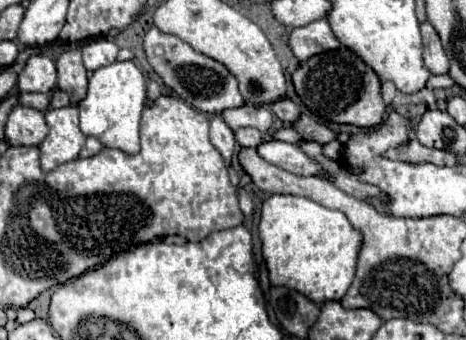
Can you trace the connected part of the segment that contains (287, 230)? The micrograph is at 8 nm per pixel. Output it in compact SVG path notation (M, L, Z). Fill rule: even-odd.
M270 195L262 205L258 231L262 239L262 255L274 285L298 289L314 303L340 301L346 295L354 279L362 233L342 211L326 209L308 197Z

